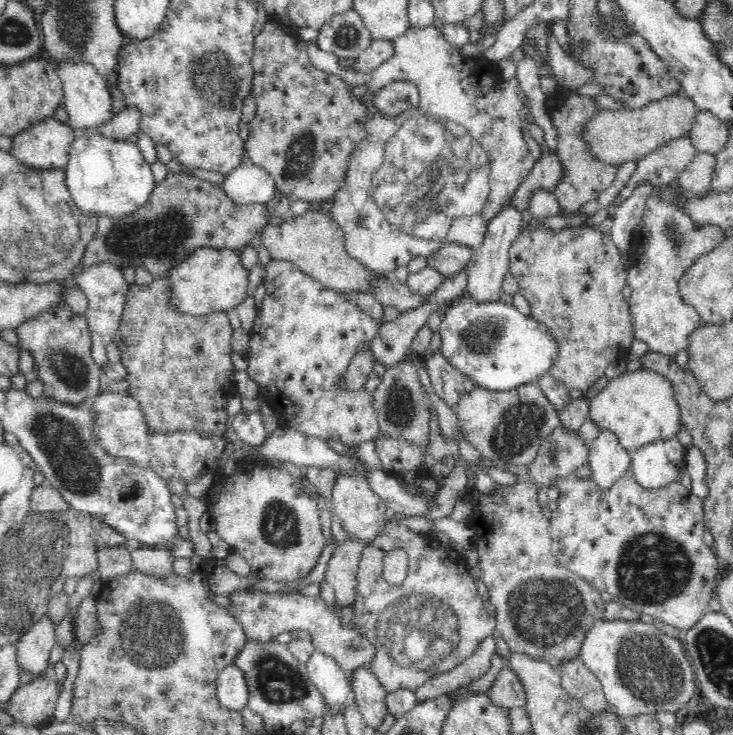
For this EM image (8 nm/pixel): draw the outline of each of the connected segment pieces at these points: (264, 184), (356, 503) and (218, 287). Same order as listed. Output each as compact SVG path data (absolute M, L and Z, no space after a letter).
M246 160L236 166L220 185L238 204L266 203L274 200L278 191L275 180L266 170Z
M337 475L329 499L332 505L331 512L340 518L346 534L356 538L358 542L372 542L386 524L387 504L368 487L368 481L362 475Z
M200 248L184 262L170 271L171 284L174 285L173 304L182 313L190 315L208 315L219 311L234 311L246 300L248 284L248 270L240 262L239 252L230 248L213 250Z

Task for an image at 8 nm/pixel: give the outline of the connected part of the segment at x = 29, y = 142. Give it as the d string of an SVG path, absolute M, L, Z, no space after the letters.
M56 116L36 119L21 133L12 137L8 152L22 166L39 169L63 168L77 133Z

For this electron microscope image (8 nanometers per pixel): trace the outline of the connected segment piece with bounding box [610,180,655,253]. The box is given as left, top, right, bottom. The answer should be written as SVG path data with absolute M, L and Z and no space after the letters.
M640 180L638 188L621 202L612 218L611 240L620 253L630 250L636 226L641 223L646 201L654 190L649 180Z

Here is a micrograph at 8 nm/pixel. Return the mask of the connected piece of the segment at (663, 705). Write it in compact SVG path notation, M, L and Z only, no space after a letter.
M608 619L599 620L594 626L587 632L586 638L583 640L581 651L579 656L584 664L599 678L599 682L602 685L603 693L607 703L613 706L616 713L620 716L630 715L635 717L636 715L656 715L660 712L671 712L676 713L684 706L686 702L689 702L690 698L694 694L694 688L696 685L694 683L694 671L691 667L691 662L684 656L681 646L681 638L671 638L670 636L663 634L659 629L658 624L649 625L648 623L642 623L640 620L628 621L622 619L615 619L610 621Z

